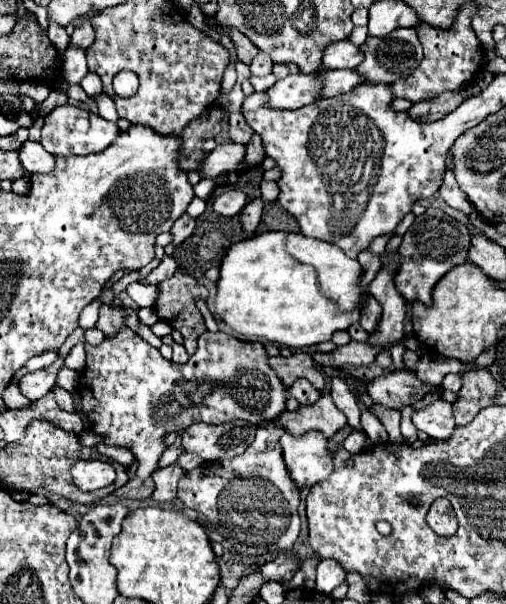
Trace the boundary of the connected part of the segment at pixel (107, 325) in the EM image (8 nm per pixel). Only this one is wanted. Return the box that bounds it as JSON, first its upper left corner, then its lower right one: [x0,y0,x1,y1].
[96,306,126,336]

